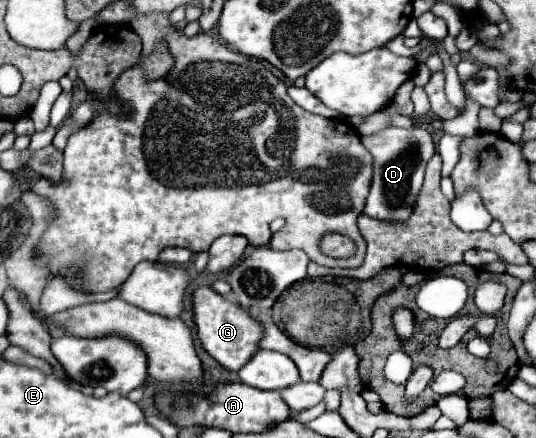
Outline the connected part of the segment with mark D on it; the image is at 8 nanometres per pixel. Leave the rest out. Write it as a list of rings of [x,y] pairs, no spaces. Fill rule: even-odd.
[[[413,125],[409,129],[387,127],[381,133],[373,133],[371,137],[361,137],[361,143],[373,155],[373,181],[369,197],[365,201],[365,213],[373,219],[385,219],[385,221],[407,219],[415,205],[417,193],[423,185],[425,165],[435,153],[431,133],[419,125]]]

